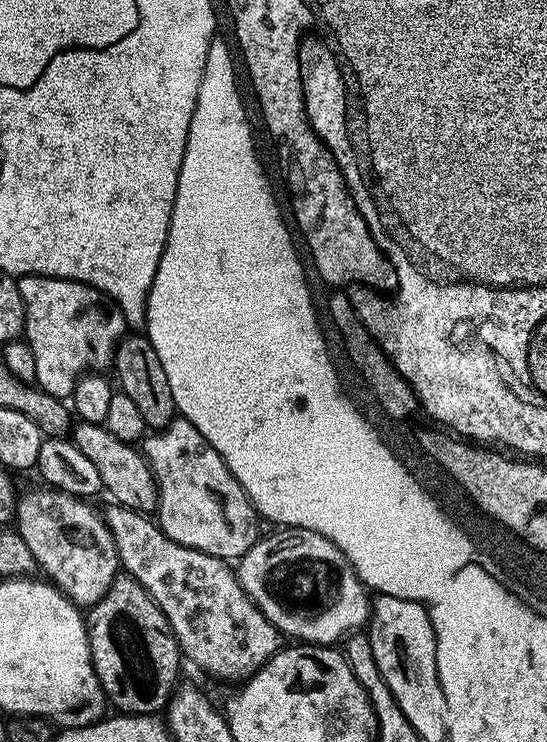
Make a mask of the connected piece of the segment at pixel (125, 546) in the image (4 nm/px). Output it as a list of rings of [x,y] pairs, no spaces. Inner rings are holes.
[[[115,502],[109,505],[108,509],[103,509],[102,515],[114,538],[121,569],[134,577],[146,590],[146,594],[154,598],[162,614],[166,614],[176,641],[180,644],[180,651],[187,659],[189,656],[202,671],[209,672],[220,680],[243,682],[255,674],[275,652],[280,651],[282,633],[265,618],[262,610],[258,610],[258,606],[242,590],[240,580],[229,561],[202,554],[202,550],[190,550],[190,546],[182,546],[166,538],[159,523],[152,521],[151,524],[148,521],[151,519],[145,513],[124,508]]]

